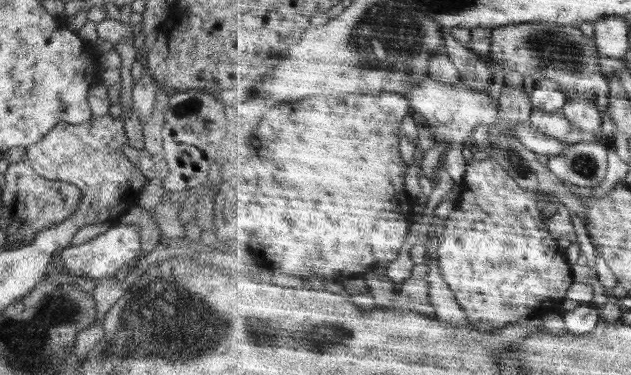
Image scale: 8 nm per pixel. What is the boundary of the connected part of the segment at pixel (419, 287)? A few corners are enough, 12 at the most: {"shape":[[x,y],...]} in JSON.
{"shape":[[409,278],[397,291],[399,307],[435,317],[431,283]]}

